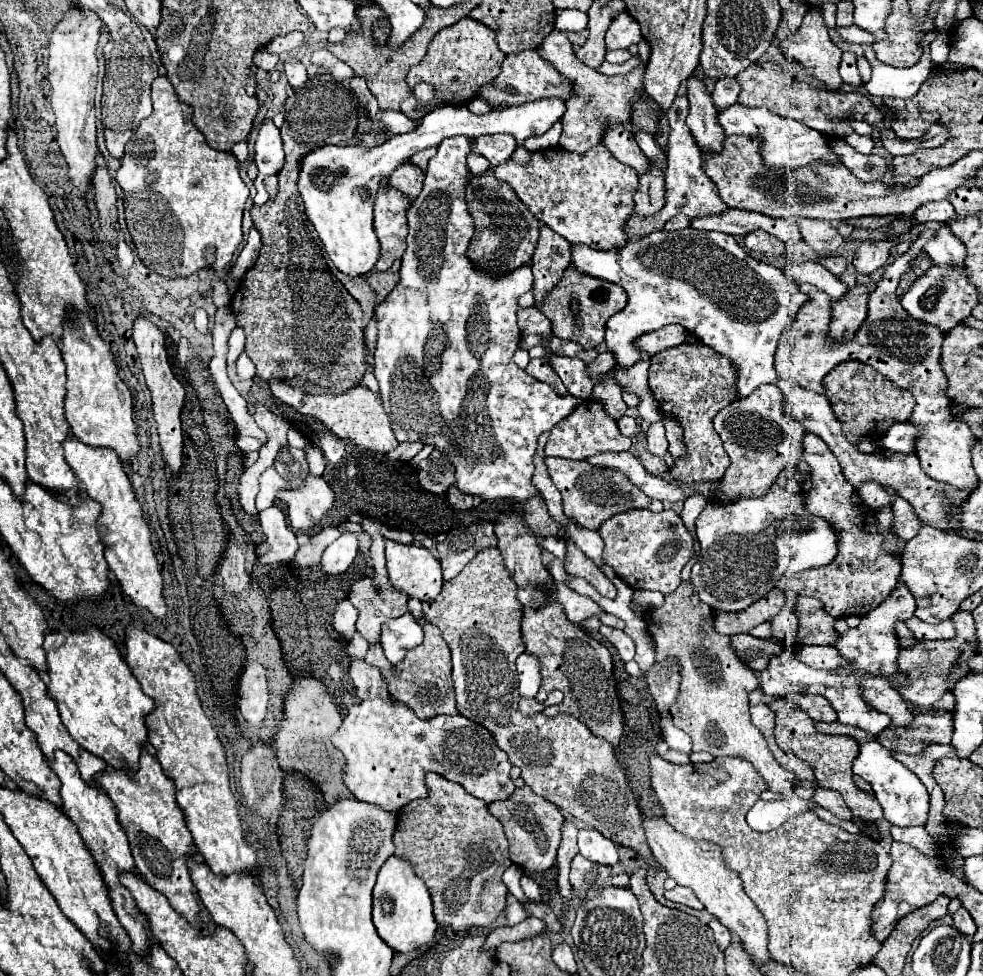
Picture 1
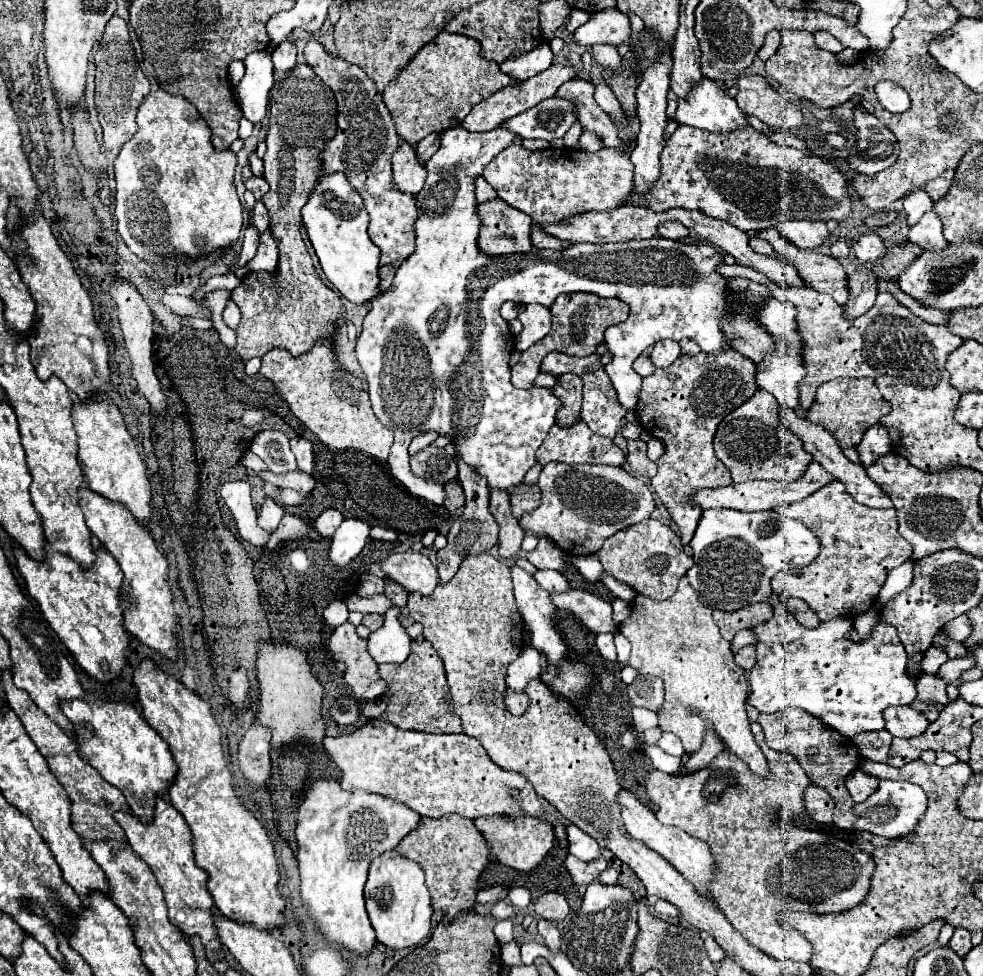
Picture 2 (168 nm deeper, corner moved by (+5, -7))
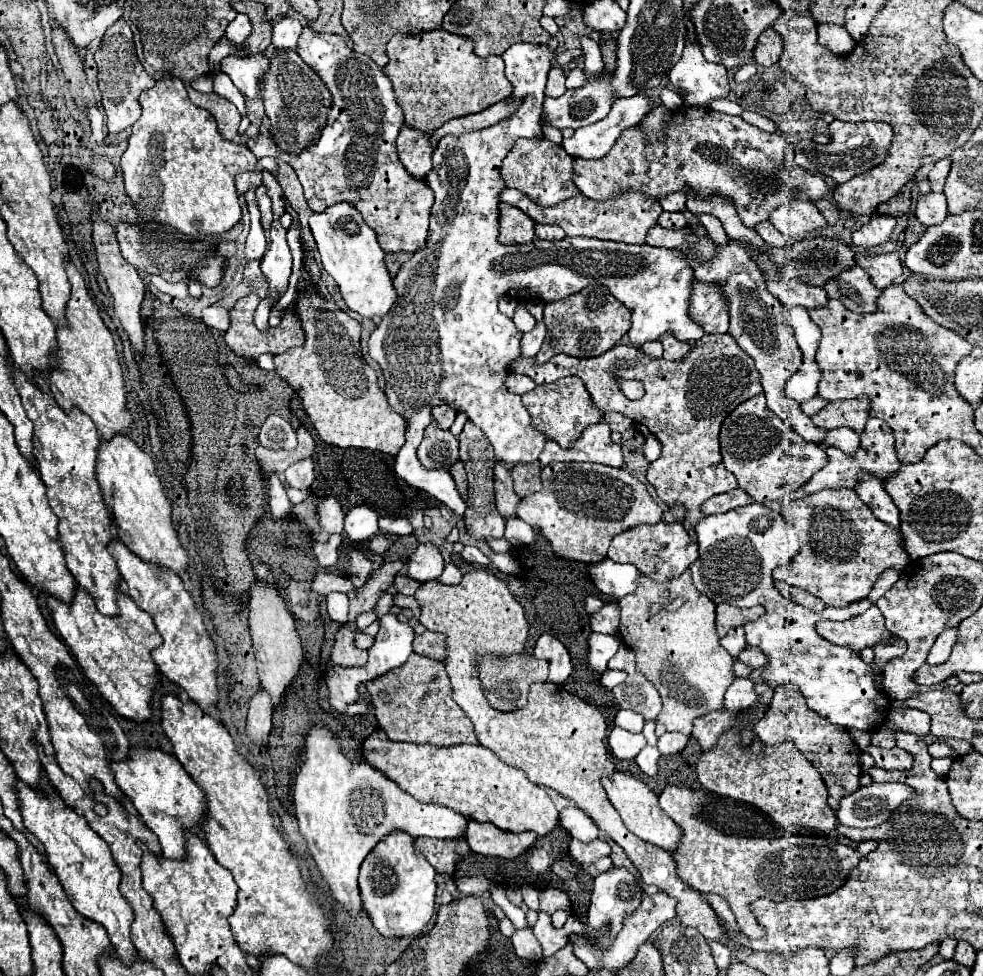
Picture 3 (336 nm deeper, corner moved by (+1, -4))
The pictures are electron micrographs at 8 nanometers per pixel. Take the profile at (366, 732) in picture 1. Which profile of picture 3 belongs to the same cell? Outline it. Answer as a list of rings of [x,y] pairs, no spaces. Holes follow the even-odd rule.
[[[381,728],[363,740],[363,758],[375,770],[393,780],[399,788],[425,804],[441,804],[477,822],[493,822],[507,832],[533,830],[541,836],[559,824],[559,812],[545,788],[529,782],[527,774],[503,764],[481,744],[431,746],[391,742]]]

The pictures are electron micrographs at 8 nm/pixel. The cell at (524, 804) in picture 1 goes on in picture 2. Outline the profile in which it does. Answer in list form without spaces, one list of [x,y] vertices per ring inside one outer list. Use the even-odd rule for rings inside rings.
[[[477,817],[475,827],[483,835],[485,843],[489,845],[489,855],[497,859],[501,865],[507,865],[517,871],[531,871],[535,869],[547,851],[553,847],[553,827],[545,821],[533,817],[523,819],[509,819],[509,817]]]

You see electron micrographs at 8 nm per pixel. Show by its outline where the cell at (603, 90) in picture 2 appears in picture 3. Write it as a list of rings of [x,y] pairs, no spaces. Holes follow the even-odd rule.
[[[581,36],[581,50],[583,50],[583,70],[599,78],[603,74],[603,60],[599,54],[599,44],[587,36]]]

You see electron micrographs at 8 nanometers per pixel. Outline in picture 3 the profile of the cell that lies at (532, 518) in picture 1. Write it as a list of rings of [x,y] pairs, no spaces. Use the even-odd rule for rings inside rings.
[[[537,462],[529,464],[529,466],[515,466],[511,470],[511,478],[515,482],[515,492],[519,498],[525,498],[525,496],[541,490],[539,474],[541,474],[541,466]]]

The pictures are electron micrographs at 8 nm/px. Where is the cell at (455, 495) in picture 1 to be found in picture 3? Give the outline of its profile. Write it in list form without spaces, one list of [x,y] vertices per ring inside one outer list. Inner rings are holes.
[[[455,462],[451,468],[449,468],[455,484],[457,484],[457,492],[461,494],[461,498],[467,498],[467,472],[463,468],[463,462]]]

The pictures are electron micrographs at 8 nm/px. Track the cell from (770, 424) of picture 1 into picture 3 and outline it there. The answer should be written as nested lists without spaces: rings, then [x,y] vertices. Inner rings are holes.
[[[765,394],[739,404],[723,420],[719,440],[725,468],[735,474],[739,488],[747,490],[755,502],[779,500],[793,494],[827,462],[827,454],[819,444],[805,442],[787,422],[767,408]]]

